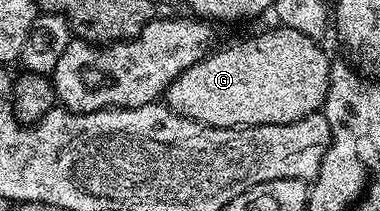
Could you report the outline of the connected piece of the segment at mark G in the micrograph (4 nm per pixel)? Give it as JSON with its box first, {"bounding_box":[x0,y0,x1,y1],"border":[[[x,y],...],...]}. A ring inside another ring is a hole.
{"bounding_box":[165,26,332,128],"border":[[[274,26],[268,32],[259,32],[248,40],[239,40],[232,48],[212,51],[189,70],[185,70],[168,86],[165,103],[172,112],[208,124],[214,128],[252,128],[262,124],[288,124],[320,111],[327,100],[331,81],[332,61],[327,61],[318,39],[297,30]]]}

